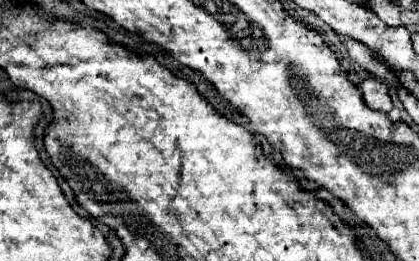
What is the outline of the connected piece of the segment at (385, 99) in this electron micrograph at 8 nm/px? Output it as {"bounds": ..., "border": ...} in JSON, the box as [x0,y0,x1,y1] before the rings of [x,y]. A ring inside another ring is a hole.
{"bounds":[357,79,393,113],"border":[[[365,79],[357,85],[363,93],[363,101],[371,107],[371,109],[377,109],[377,111],[383,111],[383,113],[389,113],[393,109],[391,101],[389,101],[389,91],[387,91],[387,85],[379,79]]]}

